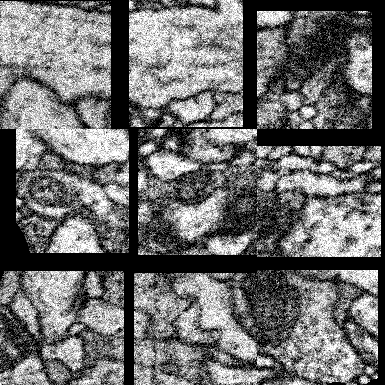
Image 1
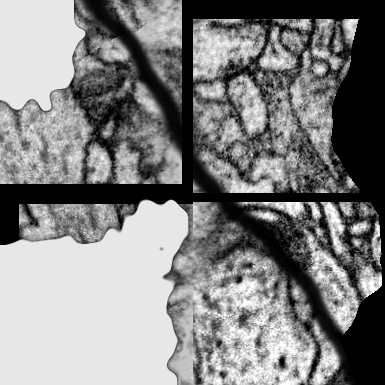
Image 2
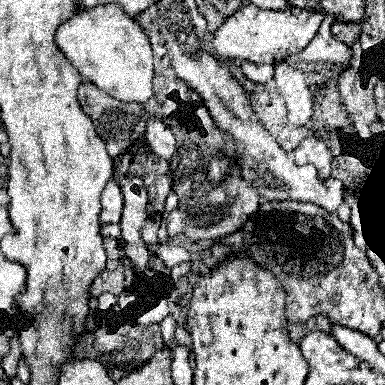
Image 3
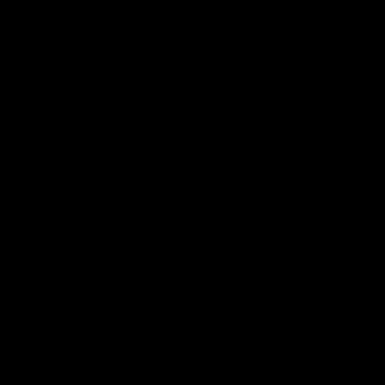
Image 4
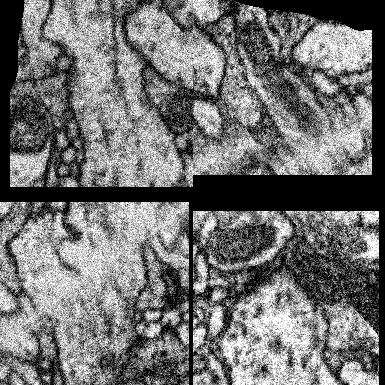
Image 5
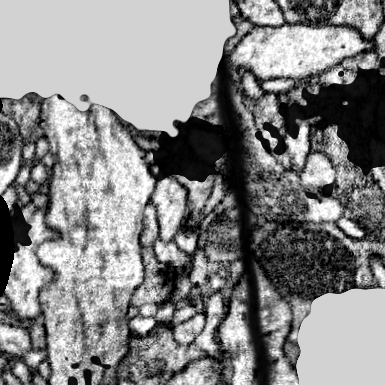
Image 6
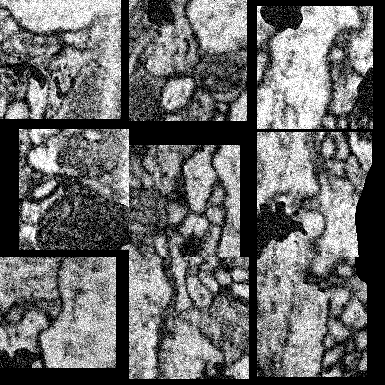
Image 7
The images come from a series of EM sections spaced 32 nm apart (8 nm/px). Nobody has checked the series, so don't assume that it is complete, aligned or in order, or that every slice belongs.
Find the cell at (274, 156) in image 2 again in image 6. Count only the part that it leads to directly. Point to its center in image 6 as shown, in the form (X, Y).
(318, 174)

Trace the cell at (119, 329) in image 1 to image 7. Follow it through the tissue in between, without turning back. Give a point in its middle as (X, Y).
(38, 94)

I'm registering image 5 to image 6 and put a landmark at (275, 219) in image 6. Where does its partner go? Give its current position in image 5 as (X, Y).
(334, 259)

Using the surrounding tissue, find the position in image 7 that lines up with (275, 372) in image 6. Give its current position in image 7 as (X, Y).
(67, 329)

